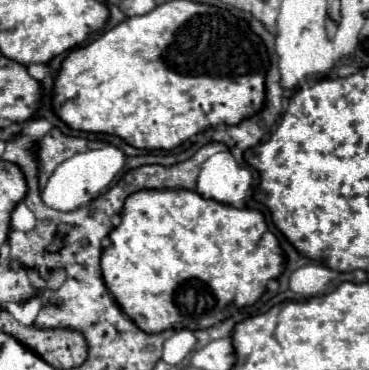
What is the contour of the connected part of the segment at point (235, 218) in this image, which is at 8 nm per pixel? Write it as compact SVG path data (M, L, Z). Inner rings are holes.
M141 190L125 200L121 224L109 232L111 246L103 248L101 272L107 290L115 296L121 312L143 332L155 334L169 328L201 330L223 322L229 306L255 304L267 282L285 270L277 238L267 230L259 210L235 208L207 200L191 190Z

